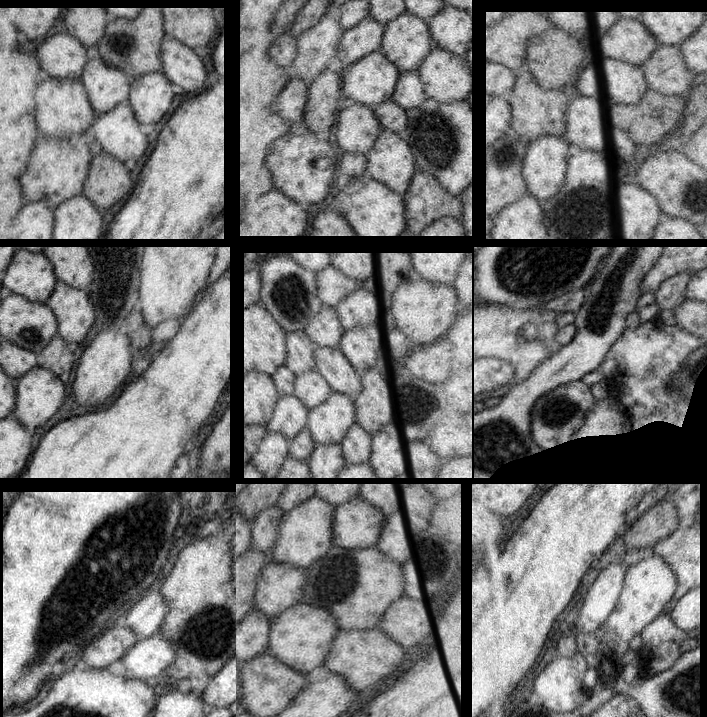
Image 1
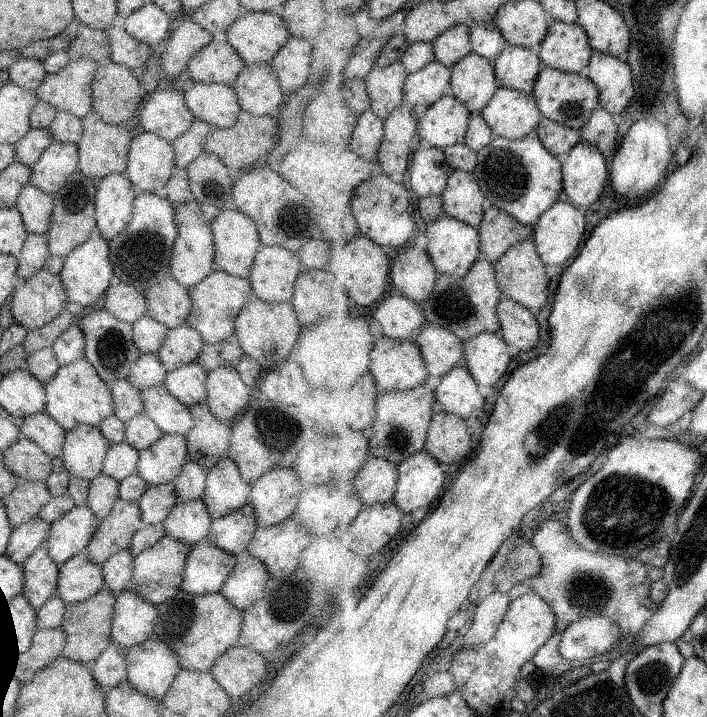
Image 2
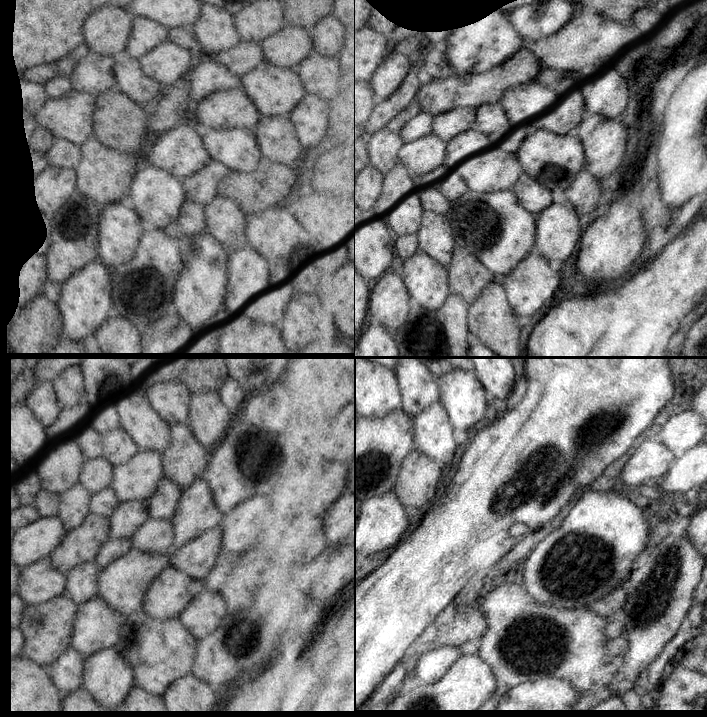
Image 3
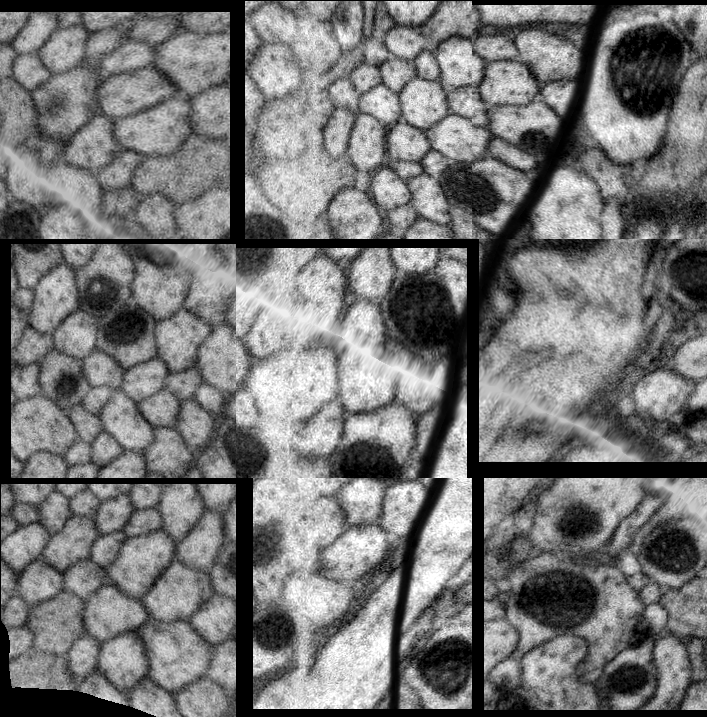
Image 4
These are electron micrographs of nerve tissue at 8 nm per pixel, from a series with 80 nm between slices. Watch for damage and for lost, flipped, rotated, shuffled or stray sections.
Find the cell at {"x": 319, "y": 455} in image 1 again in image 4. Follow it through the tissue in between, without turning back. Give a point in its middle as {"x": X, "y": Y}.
{"x": 113, "y": 512}

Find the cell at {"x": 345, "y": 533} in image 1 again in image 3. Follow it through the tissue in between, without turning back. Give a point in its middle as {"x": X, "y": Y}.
{"x": 169, "y": 594}

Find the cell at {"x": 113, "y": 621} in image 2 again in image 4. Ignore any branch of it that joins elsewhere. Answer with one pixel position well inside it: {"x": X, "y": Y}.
{"x": 110, "y": 612}

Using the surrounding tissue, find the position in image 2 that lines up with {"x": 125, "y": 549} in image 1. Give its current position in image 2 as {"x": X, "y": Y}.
{"x": 668, "y": 319}

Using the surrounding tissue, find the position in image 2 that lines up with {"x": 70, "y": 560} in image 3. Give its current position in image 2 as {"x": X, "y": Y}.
{"x": 110, "y": 547}

